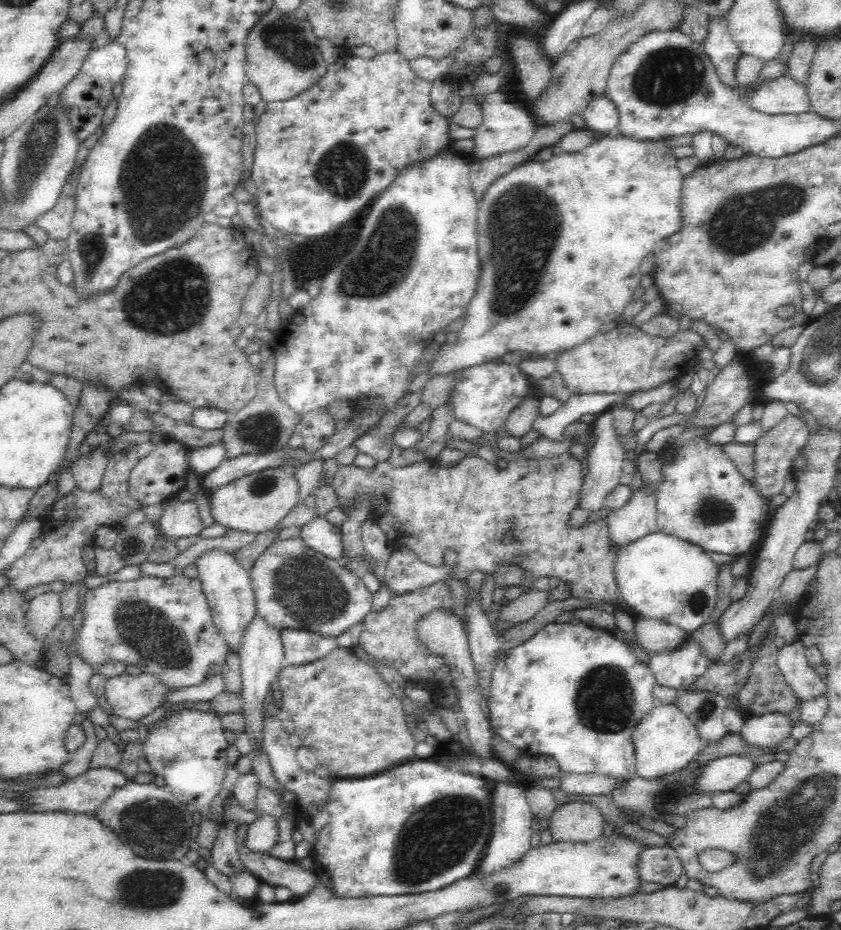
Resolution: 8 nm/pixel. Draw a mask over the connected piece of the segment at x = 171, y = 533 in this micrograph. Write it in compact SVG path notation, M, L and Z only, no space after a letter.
M172 498L171 503L165 506L159 522L160 535L168 539L170 537L174 542L198 536L205 528L195 501L181 501L178 498Z

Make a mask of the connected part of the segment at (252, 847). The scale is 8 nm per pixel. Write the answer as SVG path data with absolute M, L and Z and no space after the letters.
M261 814L258 820L248 825L242 849L257 853L266 853L278 840L276 820L268 814Z

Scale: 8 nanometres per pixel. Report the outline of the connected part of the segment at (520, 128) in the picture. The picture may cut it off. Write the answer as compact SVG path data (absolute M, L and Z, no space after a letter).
M501 91L475 94L474 97L482 107L483 114L482 124L475 128L474 147L470 151L470 156L474 157L474 160L481 161L494 155L520 150L528 146L537 129L534 121L530 119L528 110L508 102L508 96Z

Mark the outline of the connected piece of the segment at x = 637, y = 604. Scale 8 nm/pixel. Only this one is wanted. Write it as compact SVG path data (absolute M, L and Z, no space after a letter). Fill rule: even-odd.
M658 530L619 547L614 563L619 598L636 616L661 620L687 633L704 626L718 600L718 566L702 547Z

